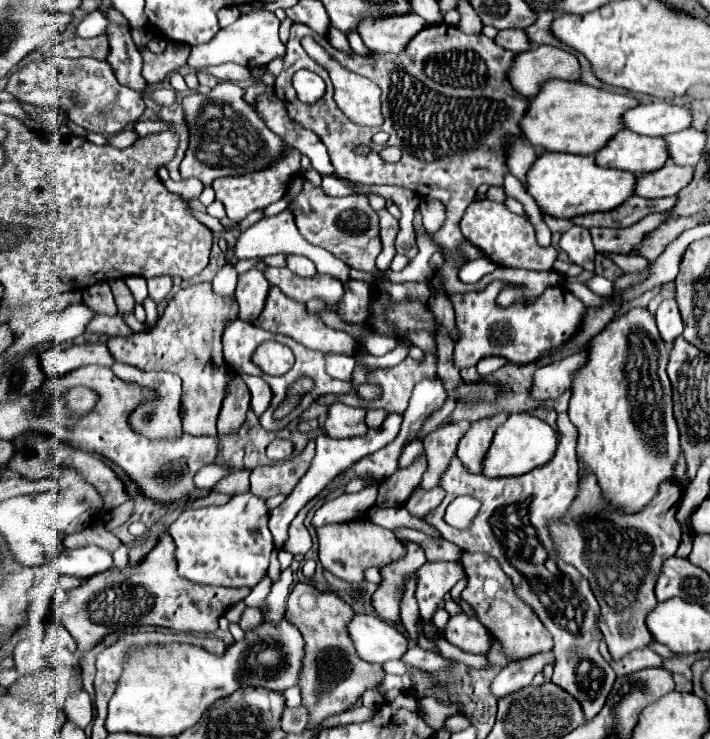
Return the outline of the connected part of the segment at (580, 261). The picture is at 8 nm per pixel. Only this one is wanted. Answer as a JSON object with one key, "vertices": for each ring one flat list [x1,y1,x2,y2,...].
{"vertices":[[572,226,568,232,564,232,562,240,560,240,560,248,570,256,570,260,574,264,582,266,588,272,594,270,596,250,592,246,592,238,590,238,590,232,586,228]]}

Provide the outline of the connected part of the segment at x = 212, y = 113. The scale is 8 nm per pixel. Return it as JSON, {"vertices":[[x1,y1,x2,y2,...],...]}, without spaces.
{"vertices":[[232,82,216,84,208,94,190,94,182,100,188,124,188,150,180,164,182,178,196,176,202,184,212,184,220,176,246,174,266,168,284,148,280,136,270,132,252,104,244,102,244,90]]}

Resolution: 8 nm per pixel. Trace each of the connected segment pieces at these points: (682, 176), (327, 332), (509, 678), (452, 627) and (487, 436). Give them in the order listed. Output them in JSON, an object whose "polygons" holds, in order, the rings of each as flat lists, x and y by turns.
{"polygons":[[[666,162,662,168,636,176,634,194,642,198,666,198,676,196,692,180,690,166,676,166]],[[270,288,270,294,268,294,268,300,266,300,266,306,262,310,262,314,258,316,258,320,254,322,256,328,262,328,262,330,268,330,268,332,282,332,290,338,294,338,296,342,300,342,302,346,310,348,310,350,318,350,318,352,340,352,340,354,346,354,346,356,353,356,354,350,356,350,356,341,346,332,340,330,332,330,330,326,326,326,316,314,310,314,306,310,304,304,298,304,290,298,286,298,278,288]],[[544,652,544,654,536,654,536,656,530,656,530,658,524,658,524,660,516,660,516,662,510,662,508,666,504,666,498,676,492,680,490,684,490,692,496,696,496,698,502,698,502,696,508,696,524,686,528,686,532,682,532,678,546,666,554,662,554,656,552,652]],[[466,614,450,616,442,636,460,650,472,654,484,654,492,642,490,632,476,618,470,618]],[[500,412,500,414,494,414,490,418,472,422,466,436,462,436,456,454,472,474,480,472,480,460,490,446,490,440,494,436,496,426,500,426,508,416,510,416,510,412]]]}

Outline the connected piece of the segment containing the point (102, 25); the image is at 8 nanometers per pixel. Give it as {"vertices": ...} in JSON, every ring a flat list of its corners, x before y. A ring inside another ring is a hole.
{"vertices":[[95,10,88,14,78,26,76,26,76,36,78,38,90,39,106,33,109,21,99,11]]}

